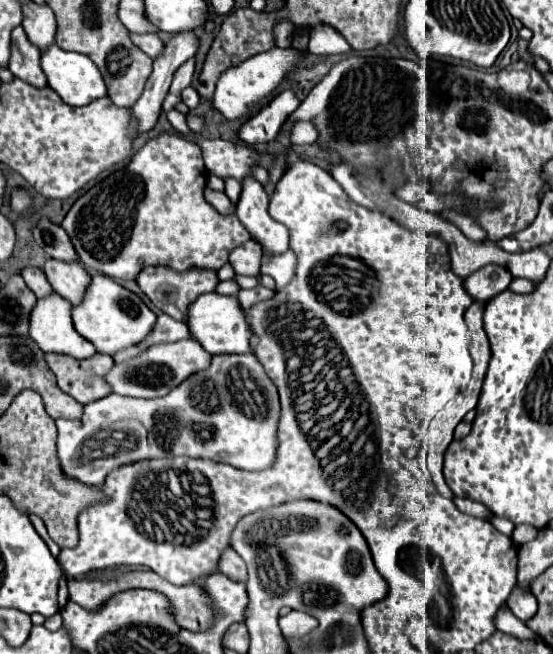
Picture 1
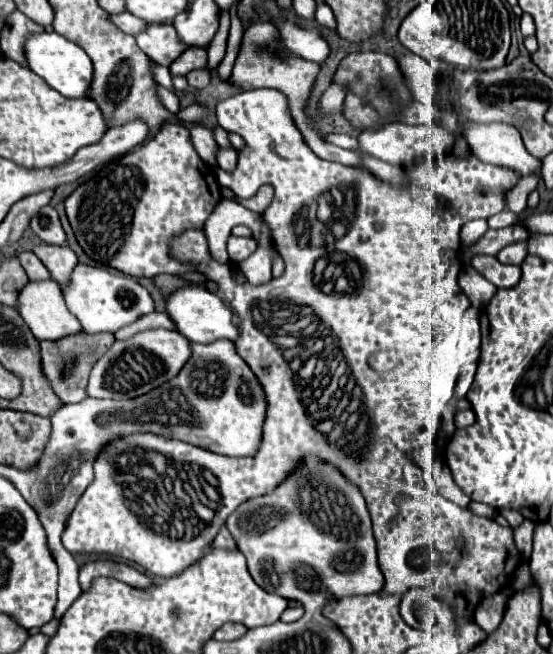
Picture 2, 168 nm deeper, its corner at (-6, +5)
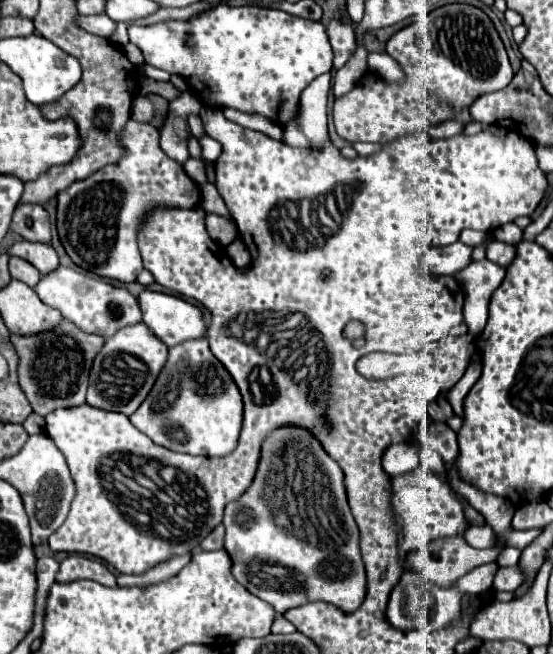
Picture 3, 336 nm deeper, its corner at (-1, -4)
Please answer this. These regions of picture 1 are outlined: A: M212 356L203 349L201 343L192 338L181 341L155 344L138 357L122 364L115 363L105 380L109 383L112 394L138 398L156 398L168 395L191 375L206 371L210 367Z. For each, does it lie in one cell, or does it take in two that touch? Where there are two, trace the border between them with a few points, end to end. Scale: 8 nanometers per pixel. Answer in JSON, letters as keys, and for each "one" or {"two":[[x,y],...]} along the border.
{"A":"one"}

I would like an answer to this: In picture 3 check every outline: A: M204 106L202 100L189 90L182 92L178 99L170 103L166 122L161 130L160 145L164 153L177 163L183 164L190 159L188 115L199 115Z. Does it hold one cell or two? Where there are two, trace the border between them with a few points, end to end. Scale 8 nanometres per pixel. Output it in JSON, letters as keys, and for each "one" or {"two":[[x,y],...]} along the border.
{"A":"one"}

